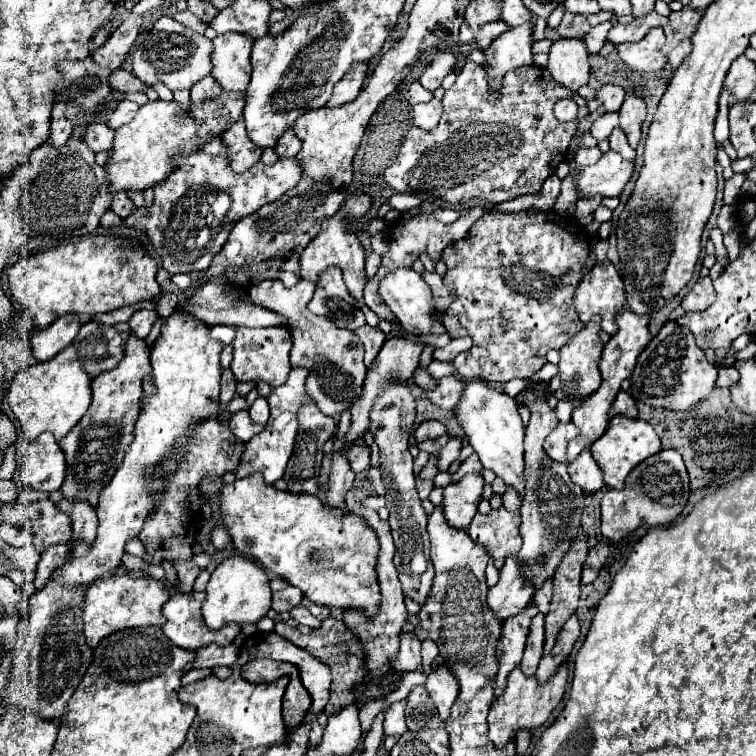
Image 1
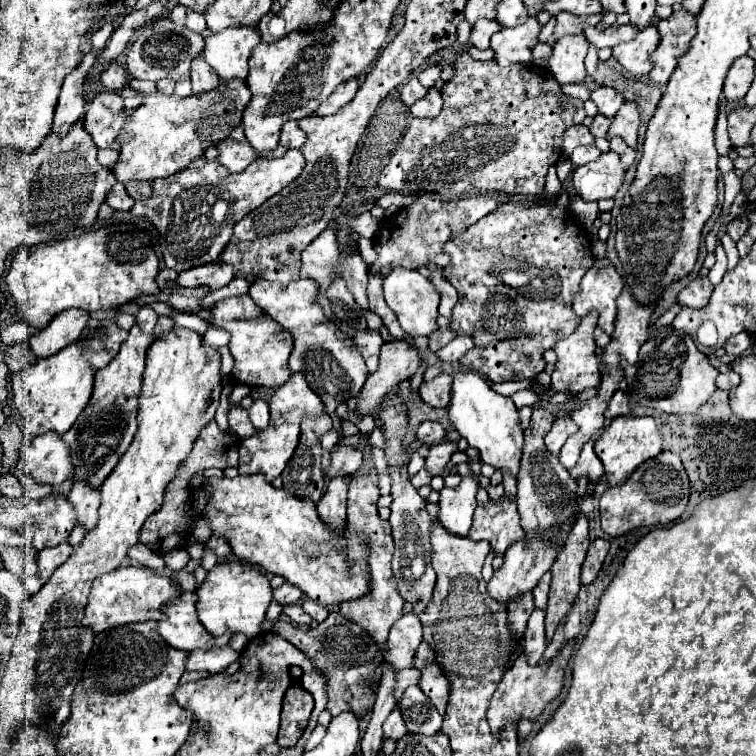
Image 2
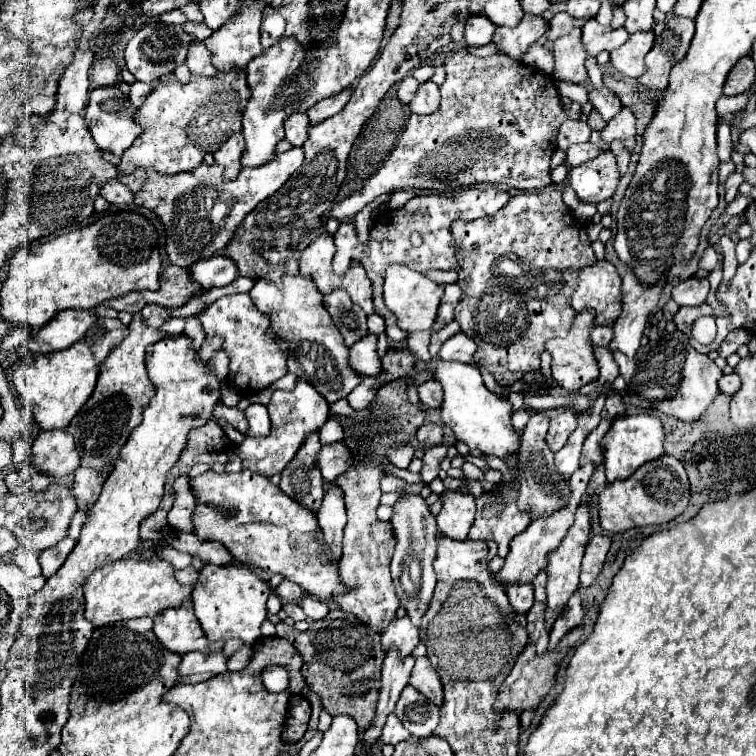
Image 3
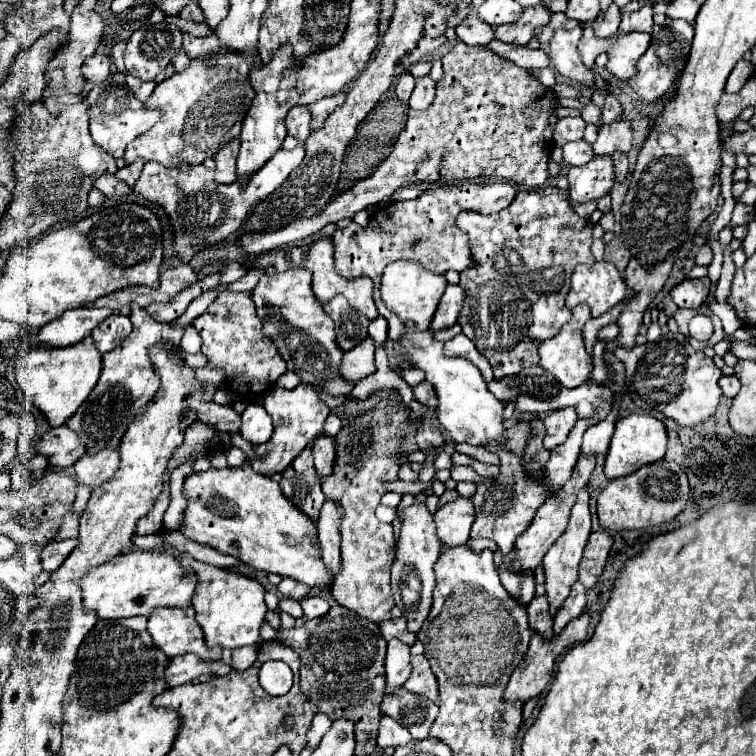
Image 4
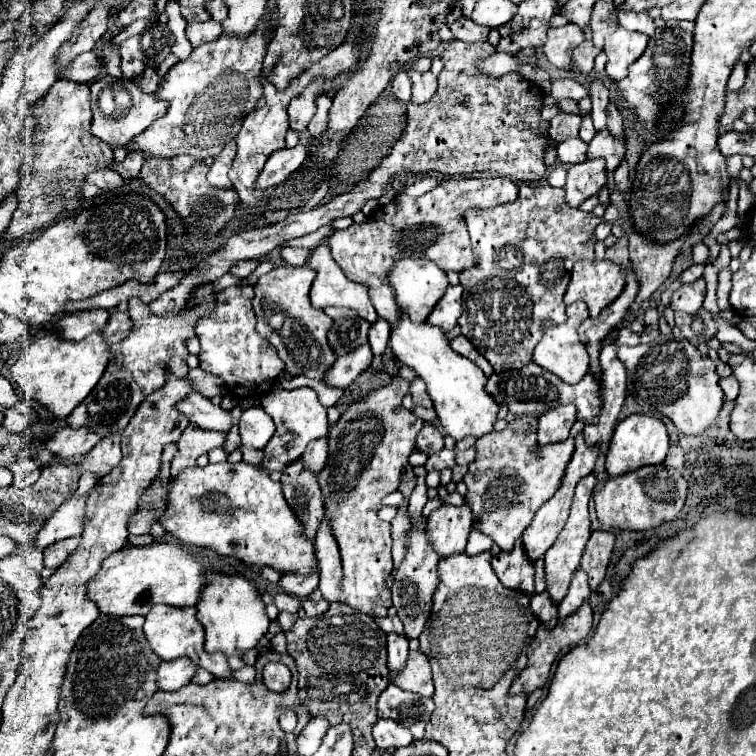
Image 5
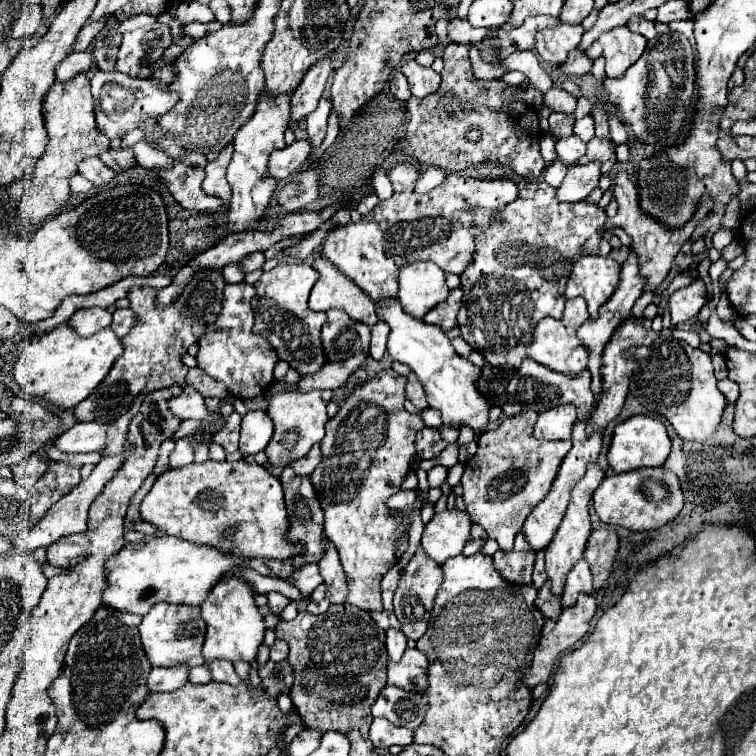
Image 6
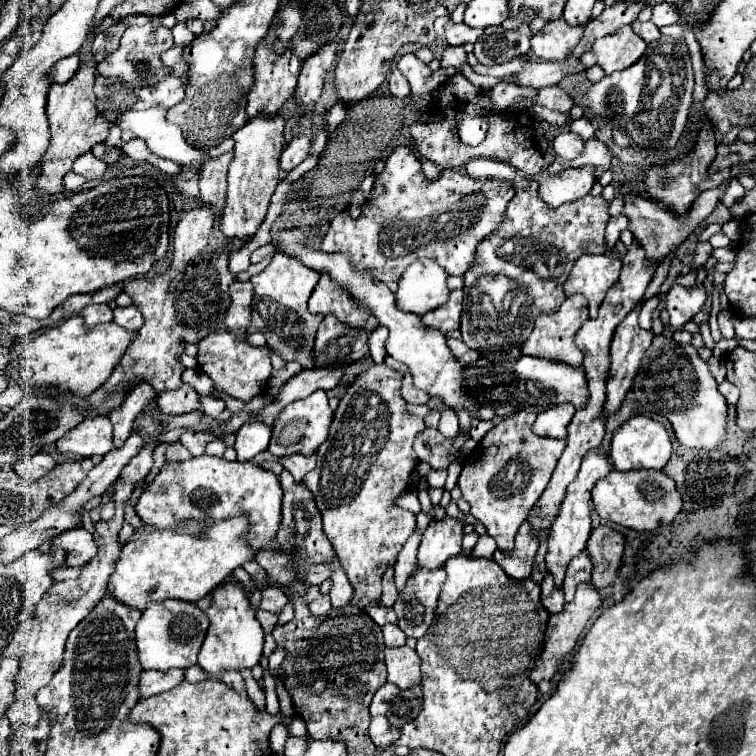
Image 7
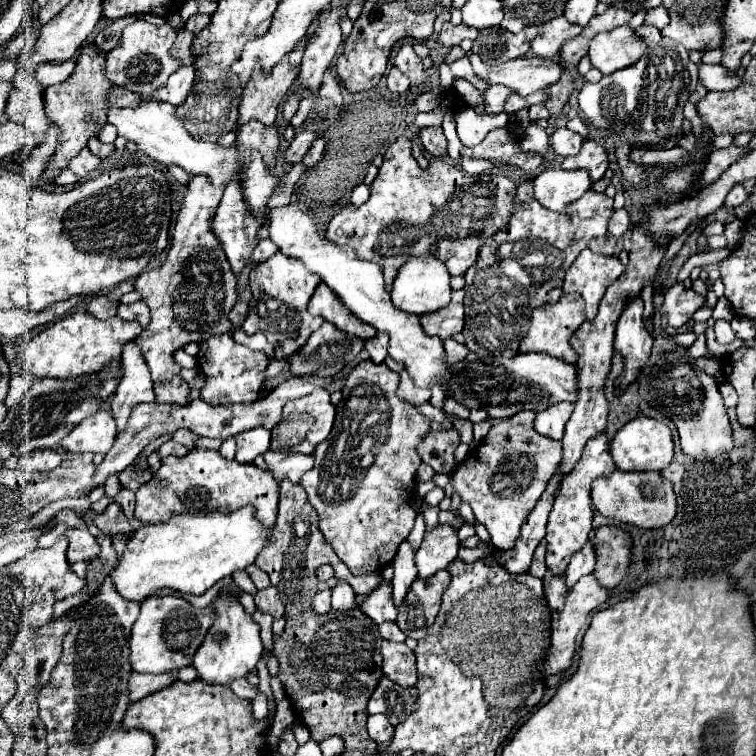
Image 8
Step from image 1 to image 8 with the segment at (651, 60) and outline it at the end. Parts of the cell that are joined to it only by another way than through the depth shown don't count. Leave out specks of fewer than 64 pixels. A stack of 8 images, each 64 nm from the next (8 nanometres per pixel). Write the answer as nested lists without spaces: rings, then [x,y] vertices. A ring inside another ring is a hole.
[[[620,26],[610,32],[602,32],[590,40],[588,58],[602,74],[626,68],[638,62],[646,52],[646,44],[628,28]]]

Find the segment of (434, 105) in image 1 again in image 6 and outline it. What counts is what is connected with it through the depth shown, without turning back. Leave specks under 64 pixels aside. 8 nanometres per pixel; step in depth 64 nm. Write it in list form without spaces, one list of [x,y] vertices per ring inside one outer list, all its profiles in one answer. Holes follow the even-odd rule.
[[[406,60],[400,68],[400,72],[408,78],[410,82],[410,90],[416,98],[424,98],[432,92],[436,92],[442,76],[438,72],[434,72],[432,68],[424,68],[420,66],[416,60]]]

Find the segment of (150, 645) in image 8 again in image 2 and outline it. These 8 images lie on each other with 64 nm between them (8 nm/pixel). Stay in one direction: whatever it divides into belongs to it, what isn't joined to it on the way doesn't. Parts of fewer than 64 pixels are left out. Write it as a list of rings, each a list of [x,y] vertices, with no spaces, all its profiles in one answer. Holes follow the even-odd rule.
[[[170,577],[172,583],[179,587],[182,596],[174,602],[168,602],[162,612],[164,618],[158,622],[160,636],[176,650],[192,652],[192,650],[208,650],[216,646],[226,646],[230,640],[230,634],[224,634],[220,638],[208,636],[204,626],[198,620],[196,608],[197,595],[193,592],[183,591],[178,580]]]

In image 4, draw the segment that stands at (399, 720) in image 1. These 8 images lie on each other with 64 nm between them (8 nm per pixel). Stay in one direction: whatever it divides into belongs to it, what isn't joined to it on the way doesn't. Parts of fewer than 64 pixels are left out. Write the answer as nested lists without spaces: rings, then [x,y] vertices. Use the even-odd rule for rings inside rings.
[[[384,716],[380,720],[380,728],[378,728],[378,736],[376,736],[376,742],[378,742],[378,748],[384,750],[388,746],[404,746],[412,740],[410,732],[400,726],[396,720],[392,720],[390,716]]]

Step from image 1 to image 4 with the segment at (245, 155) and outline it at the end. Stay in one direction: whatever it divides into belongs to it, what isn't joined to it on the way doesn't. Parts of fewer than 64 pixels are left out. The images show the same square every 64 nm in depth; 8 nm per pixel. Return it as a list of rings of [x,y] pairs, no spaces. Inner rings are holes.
[[[234,138],[224,148],[220,148],[220,152],[214,156],[214,162],[216,162],[216,176],[214,176],[214,180],[218,184],[232,184],[236,180],[238,148],[240,148],[240,140]]]

